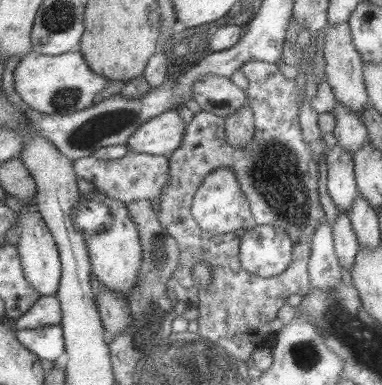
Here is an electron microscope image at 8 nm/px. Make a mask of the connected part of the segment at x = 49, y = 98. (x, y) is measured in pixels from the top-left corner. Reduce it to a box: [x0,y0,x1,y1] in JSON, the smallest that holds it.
[16,50,108,114]

